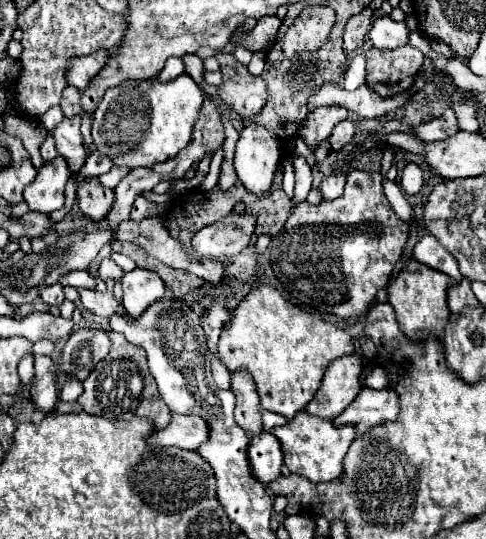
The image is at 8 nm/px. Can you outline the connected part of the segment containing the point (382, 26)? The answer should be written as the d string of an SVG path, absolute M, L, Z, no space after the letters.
M382 16L372 24L370 40L374 48L392 48L408 44L408 34L406 22L394 22L390 16Z

